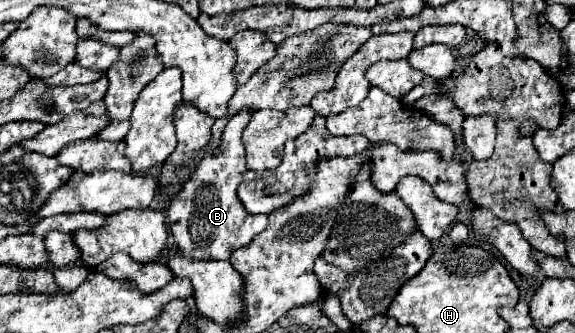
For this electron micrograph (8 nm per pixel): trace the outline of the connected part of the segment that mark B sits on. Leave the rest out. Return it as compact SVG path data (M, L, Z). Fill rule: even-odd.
M242 108L242 112L234 114L234 118L230 118L230 122L226 124L224 132L222 132L222 140L218 144L218 152L212 152L210 156L202 158L202 164L198 164L198 168L194 168L190 180L184 184L182 192L170 202L168 208L168 222L172 228L172 236L174 236L174 244L182 250L184 256L188 258L200 258L200 260L228 260L230 254L242 246L248 246L252 242L252 238L256 234L260 234L266 224L268 224L268 216L266 214L250 214L242 208L238 196L236 196L236 188L238 182L242 180L242 174L246 172L246 160L244 160L244 144L242 144L242 130L246 128L246 124L250 122L250 116L254 112L246 112L246 108Z

